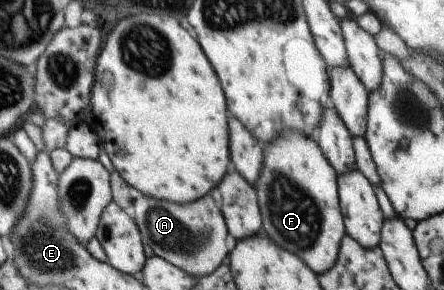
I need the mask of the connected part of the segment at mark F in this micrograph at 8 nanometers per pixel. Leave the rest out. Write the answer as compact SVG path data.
M283 130L270 142L262 144L263 167L255 180L256 197L259 199L260 216L263 218L261 232L269 236L277 245L285 249L293 249L293 253L301 253L313 273L323 273L336 261L338 245L343 234L343 216L340 212L336 188L336 173L328 159L321 153L313 136L301 130Z

